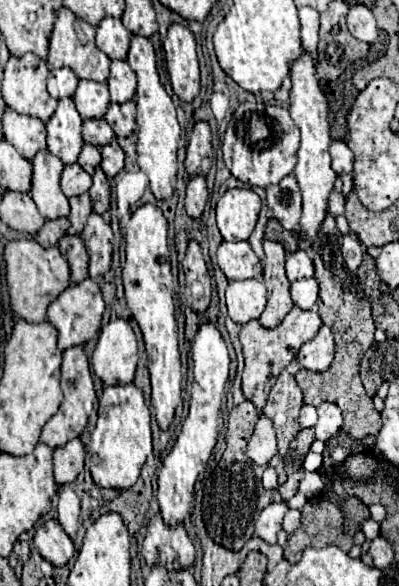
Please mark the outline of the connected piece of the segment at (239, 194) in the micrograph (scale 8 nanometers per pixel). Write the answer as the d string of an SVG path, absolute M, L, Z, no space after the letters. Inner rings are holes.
M249 188L227 190L217 202L217 226L225 240L247 240L257 224L261 198Z

